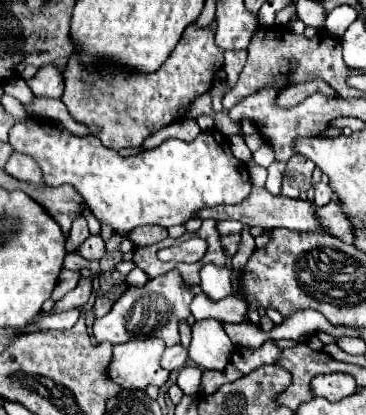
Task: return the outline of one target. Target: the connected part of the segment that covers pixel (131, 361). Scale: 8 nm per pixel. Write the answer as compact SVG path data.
M160 338L116 344L108 376L124 390L146 390L150 384L162 386L170 374L168 370L160 368L162 352L164 342Z

